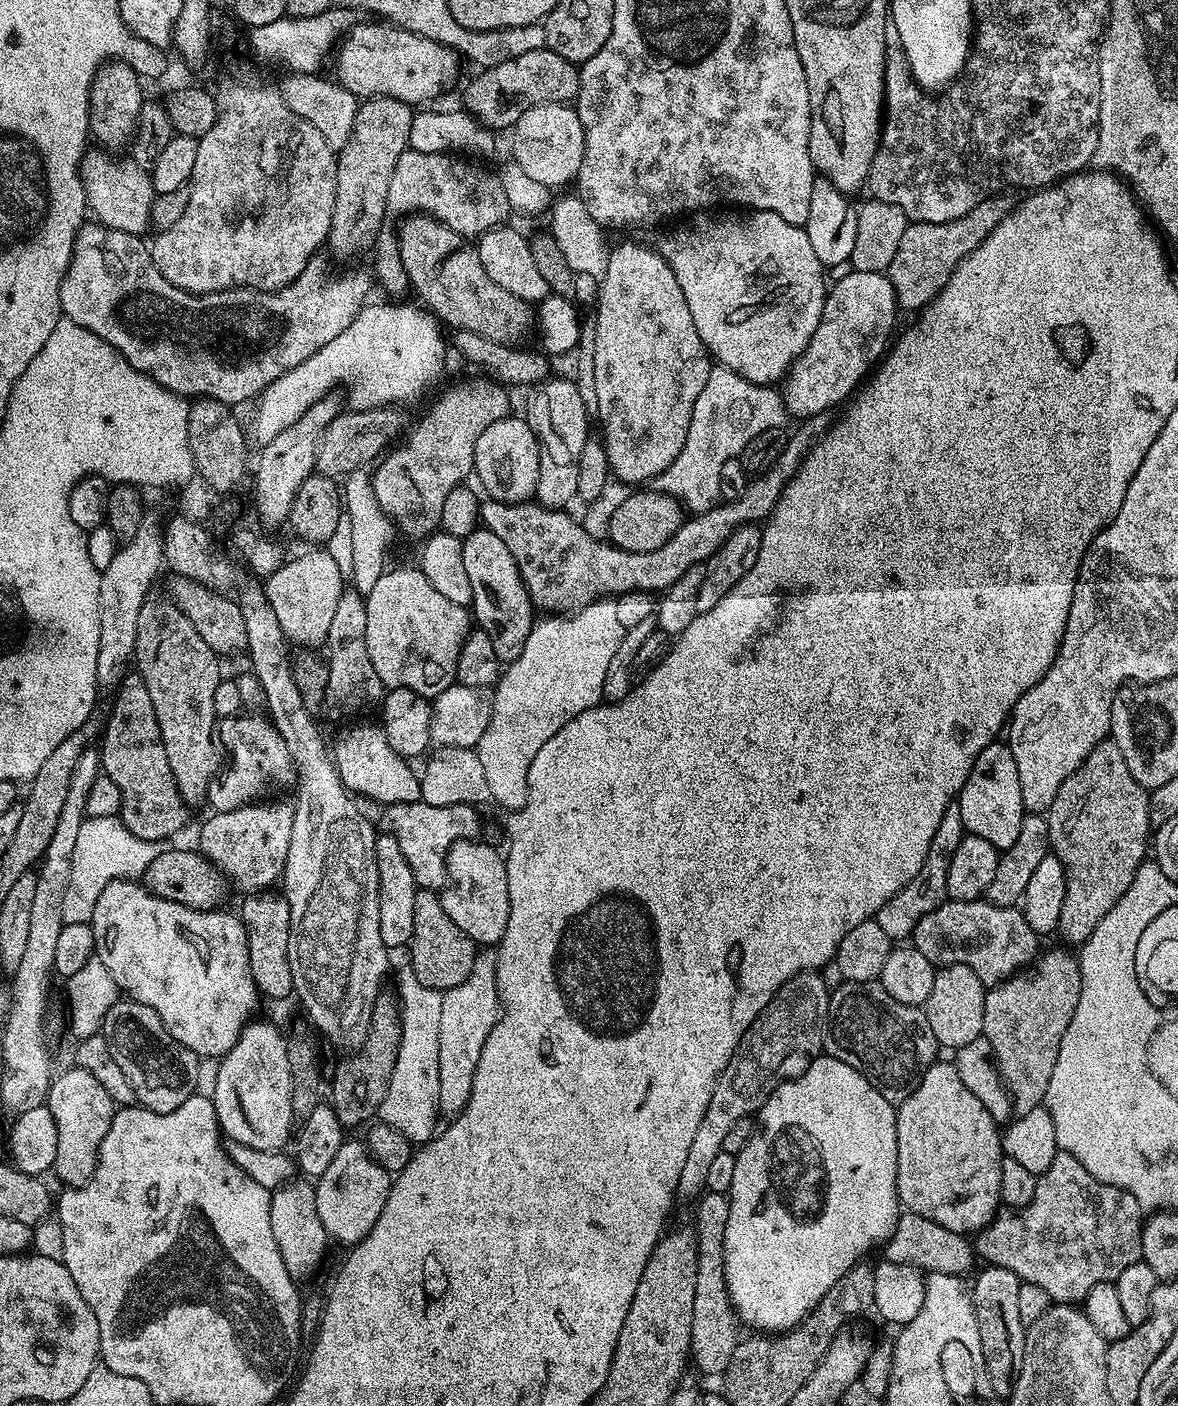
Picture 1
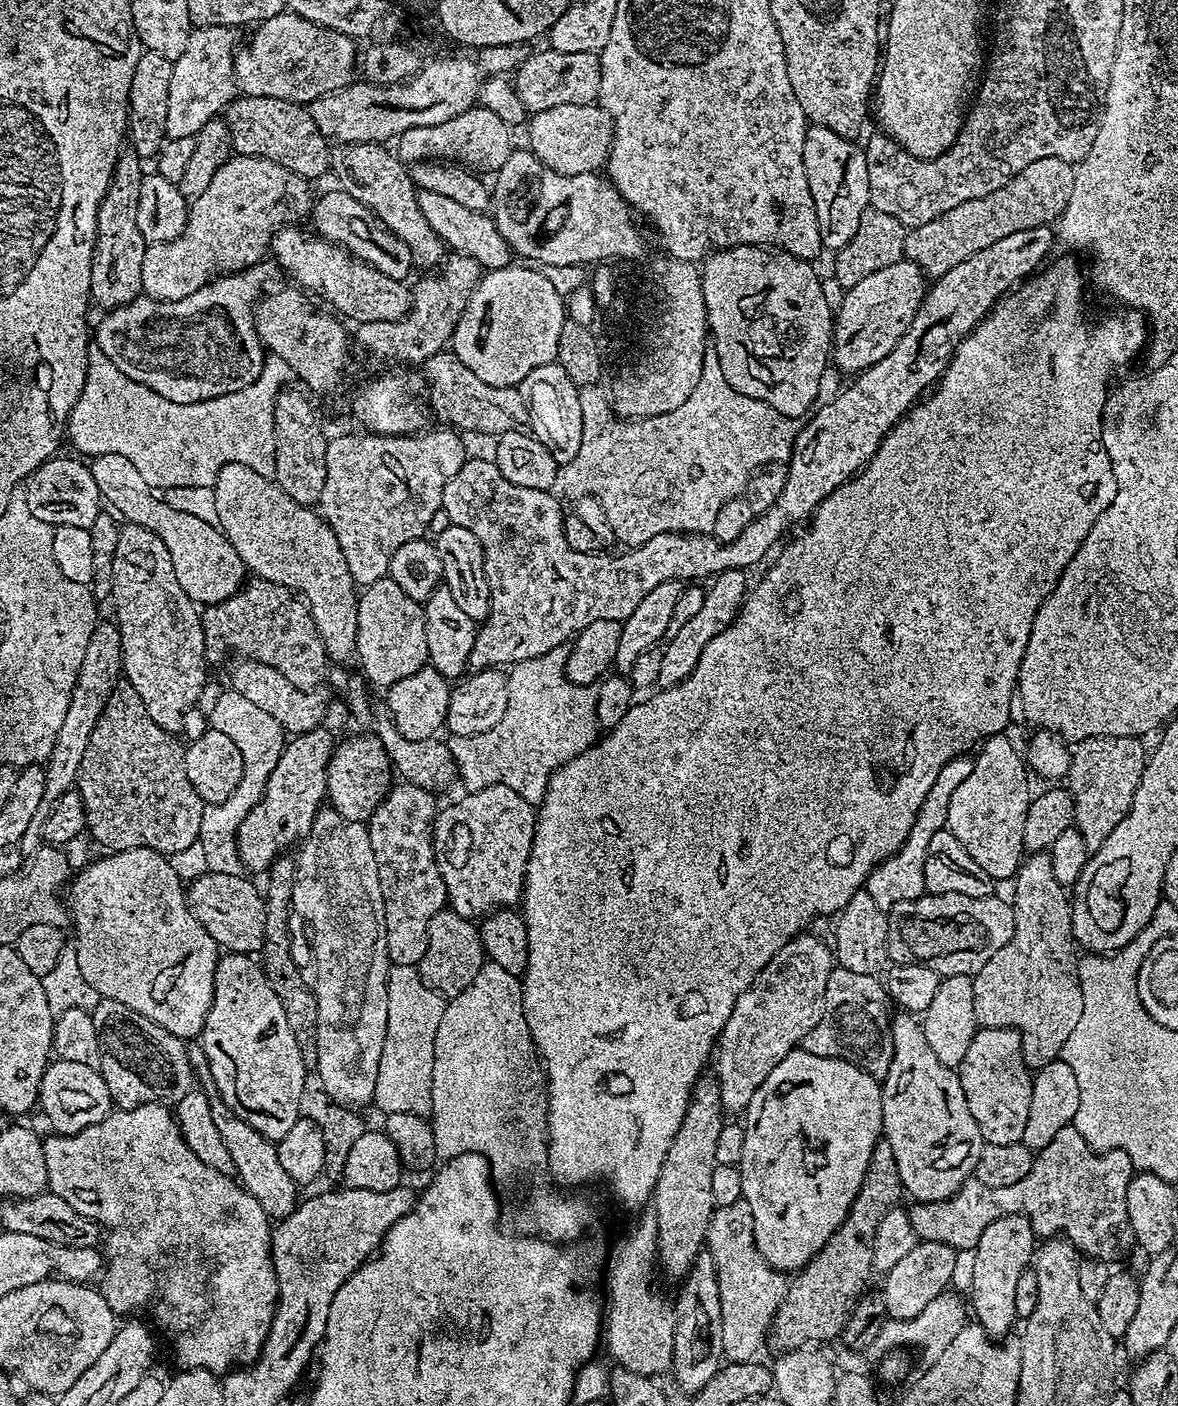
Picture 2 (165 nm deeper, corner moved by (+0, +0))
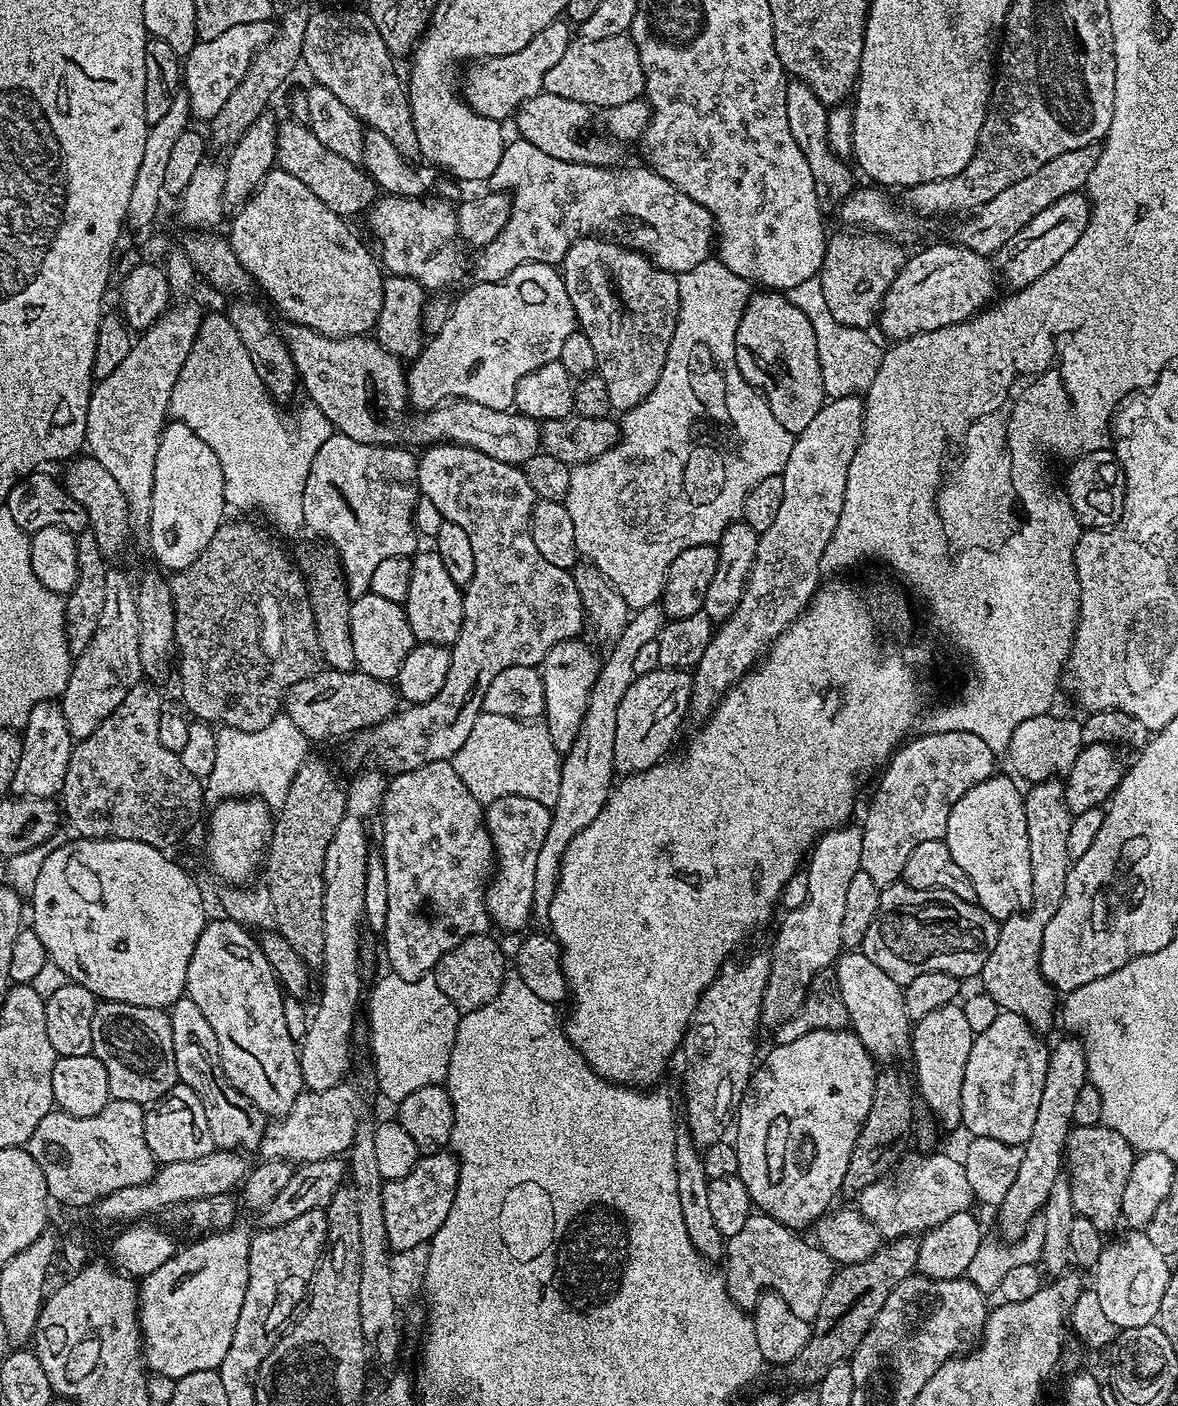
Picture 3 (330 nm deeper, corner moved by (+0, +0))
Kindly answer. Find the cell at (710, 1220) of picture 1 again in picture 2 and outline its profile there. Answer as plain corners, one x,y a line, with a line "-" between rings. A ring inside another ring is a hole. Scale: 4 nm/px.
742,1198
730,1206
722,1206
712,1213
706,1250
714,1258
714,1270
718,1274
718,1298
722,1302
722,1350
724,1360
734,1364
747,1364
769,1335
772,1319
784,1295
789,1281
785,1273
775,1271
756,1249
754,1218
750,1206

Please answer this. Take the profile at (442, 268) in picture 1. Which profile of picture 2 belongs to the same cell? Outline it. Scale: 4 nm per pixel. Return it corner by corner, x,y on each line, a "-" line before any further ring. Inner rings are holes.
336,144
330,152
331,175
336,175
339,191
350,194
350,198
358,198
358,202
369,208
393,236
406,242
417,269
435,269
446,255
446,246
440,236
430,230
430,222
426,222
422,210
418,210
418,189
412,183
409,165
395,151
387,152
386,149
384,144

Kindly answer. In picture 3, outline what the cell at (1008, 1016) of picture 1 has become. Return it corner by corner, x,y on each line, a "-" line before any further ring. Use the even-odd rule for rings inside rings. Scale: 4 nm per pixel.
1059,779
1033,783
1028,789
1023,793
1023,798
1030,850
1032,900
1023,912
1017,912
1000,924
994,950
990,950
990,958
986,958
978,980
984,983
983,995
991,998
997,1009
1018,1014
1035,1032
1047,1034
1052,1023
1058,1020
1058,993
1040,973
1040,951
1046,926
1050,918
1054,918
1054,910
1062,906
1062,894
1066,894
1070,867
1066,841
1070,835
1073,813
1068,811
1064,801
1064,785

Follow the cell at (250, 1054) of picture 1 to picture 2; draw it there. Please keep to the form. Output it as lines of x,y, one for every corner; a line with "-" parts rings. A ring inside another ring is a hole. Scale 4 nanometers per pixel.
242,952
224,954
217,959
214,984
216,994
208,1017
204,1020
202,1041
204,1040
204,1056
208,1059
208,1072
220,1091
217,1092
219,1099
226,1102
228,1109
239,1120
254,1126
258,1134
267,1140
279,1142
302,1119
300,1103
304,1100
306,1071
302,1052
291,1033
282,1003
271,988
261,965
251,955

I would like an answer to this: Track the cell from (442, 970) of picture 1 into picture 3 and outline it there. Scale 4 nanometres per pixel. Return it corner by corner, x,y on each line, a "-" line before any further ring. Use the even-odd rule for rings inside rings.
492,934
471,936
458,942
454,950
442,954
434,969
434,975
442,994
446,994
450,1002
454,1002
457,1010
461,1013
473,1012
486,1006
486,1002
490,1002
498,994
506,975
504,952

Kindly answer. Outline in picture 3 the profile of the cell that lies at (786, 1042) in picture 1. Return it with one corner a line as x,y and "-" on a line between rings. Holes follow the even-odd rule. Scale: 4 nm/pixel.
841,826
824,833
812,846
806,864
808,897
798,910
785,911
784,921
770,947
770,978
760,1007
761,1025
785,1024
804,1005
810,982
819,972
829,971
842,952
842,914
846,911
846,894
862,862
860,828

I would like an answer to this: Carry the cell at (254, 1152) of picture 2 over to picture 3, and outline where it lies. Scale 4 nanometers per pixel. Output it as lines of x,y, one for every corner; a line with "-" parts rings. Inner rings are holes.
183,995
167,1009
170,1018
170,1038
174,1050
174,1066
179,1083
190,1086
202,1102
206,1113
206,1126
210,1126
213,1145
220,1150
239,1150
241,1153
255,1153
260,1147
266,1127
263,1112
239,1092
226,1078
218,1056
218,1038
214,1038
214,1029
206,1022
202,1010
198,1010
188,995

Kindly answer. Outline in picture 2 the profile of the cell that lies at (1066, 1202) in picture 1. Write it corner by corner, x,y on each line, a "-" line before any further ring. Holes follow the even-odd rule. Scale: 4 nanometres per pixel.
1069,1126
1058,1130
1050,1146
1035,1153
1030,1174
1026,1174
1022,1182
999,1188
969,1178
950,1198
925,1204
913,1203
907,1214
917,1241
942,1242
960,1254
975,1249
978,1238
982,1238
990,1222
1018,1214
1032,1221
1037,1237
1062,1234
1085,1257
1115,1262
1119,1256
1133,1251
1136,1242
1126,1206
1126,1190
1133,1175
1130,1154
1117,1148
1098,1153
1088,1145
1086,1138
1082,1138
1082,1134
1078,1134
1075,1126

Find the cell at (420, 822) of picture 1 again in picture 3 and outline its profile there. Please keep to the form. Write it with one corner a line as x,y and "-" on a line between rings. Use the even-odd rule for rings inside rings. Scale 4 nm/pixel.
507,796
506,798
498,798
494,803
487,805
484,814
484,825
488,828
488,833
492,839
492,851
495,859
500,859
500,869
495,869
494,875
487,881
484,890
484,905
488,911
488,919
493,925
496,924
504,932
516,932
519,928
524,928
528,924
528,919
533,919
532,903
534,902
534,870
538,866
538,850
542,850
542,842
546,842
546,830
550,830
550,818
552,817
552,809
542,806
542,802
534,802
534,798
522,798
521,796

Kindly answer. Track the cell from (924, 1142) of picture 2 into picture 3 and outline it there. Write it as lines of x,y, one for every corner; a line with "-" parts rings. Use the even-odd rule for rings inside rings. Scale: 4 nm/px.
848,950
834,965
836,985
846,1006
848,1023
862,1046
877,1062
896,1062
899,1056
907,1057
912,1047
912,1025
906,1014
903,987
880,969
878,962
866,958
862,950

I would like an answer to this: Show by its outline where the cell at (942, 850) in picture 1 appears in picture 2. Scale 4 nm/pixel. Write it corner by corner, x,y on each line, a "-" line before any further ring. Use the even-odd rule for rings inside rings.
965,754
955,756
942,770
938,770
938,778
934,778
934,786
926,794
926,802
922,802
922,810
914,818
914,826
910,826
910,834
906,834
906,842
893,856
877,864
876,869
869,874
866,881
866,890
874,903
885,910
898,906
898,902
910,902
925,895
926,886
926,849
930,846
930,838
934,834
945,831
950,810
950,797
958,785
964,781
972,769
973,757

